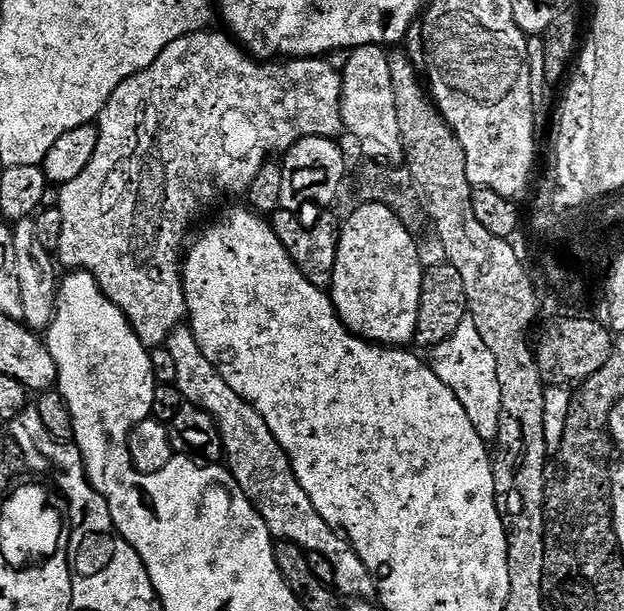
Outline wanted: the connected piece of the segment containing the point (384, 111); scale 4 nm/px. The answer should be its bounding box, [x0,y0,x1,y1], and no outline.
[342,45,403,163]

